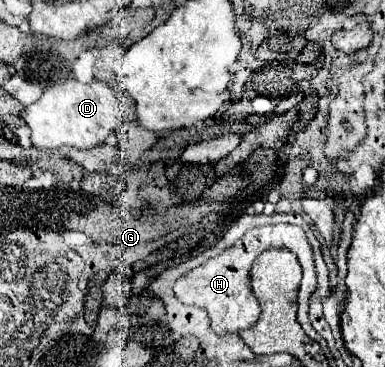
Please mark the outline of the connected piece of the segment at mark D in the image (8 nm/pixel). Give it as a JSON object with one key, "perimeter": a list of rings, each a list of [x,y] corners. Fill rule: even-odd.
{"perimeter":[[[69,77],[53,83],[35,105],[29,105],[23,111],[23,119],[29,125],[31,141],[37,147],[97,147],[127,119],[127,107],[119,103],[117,93],[107,83],[93,81],[83,85],[75,77]]]}

